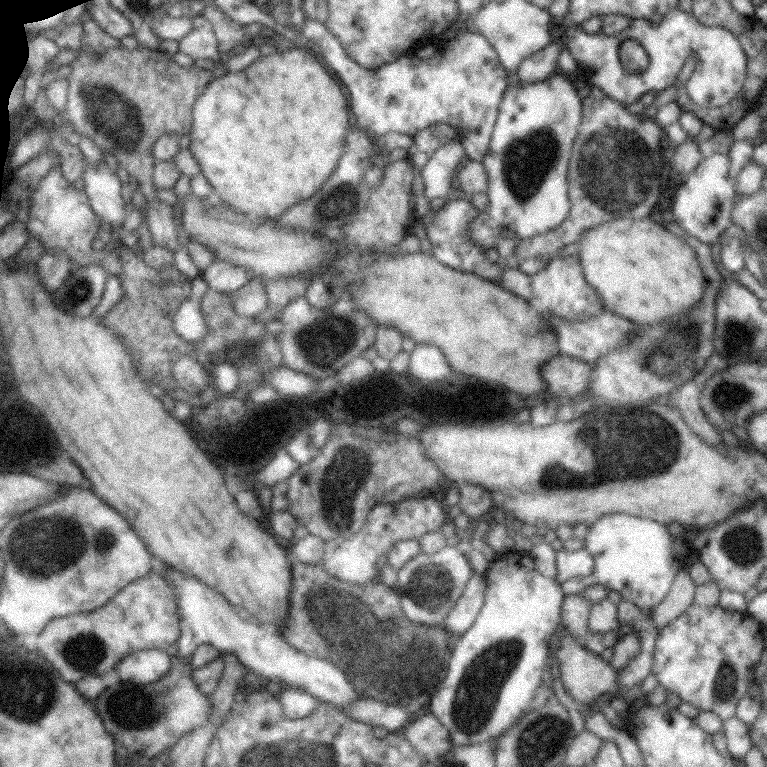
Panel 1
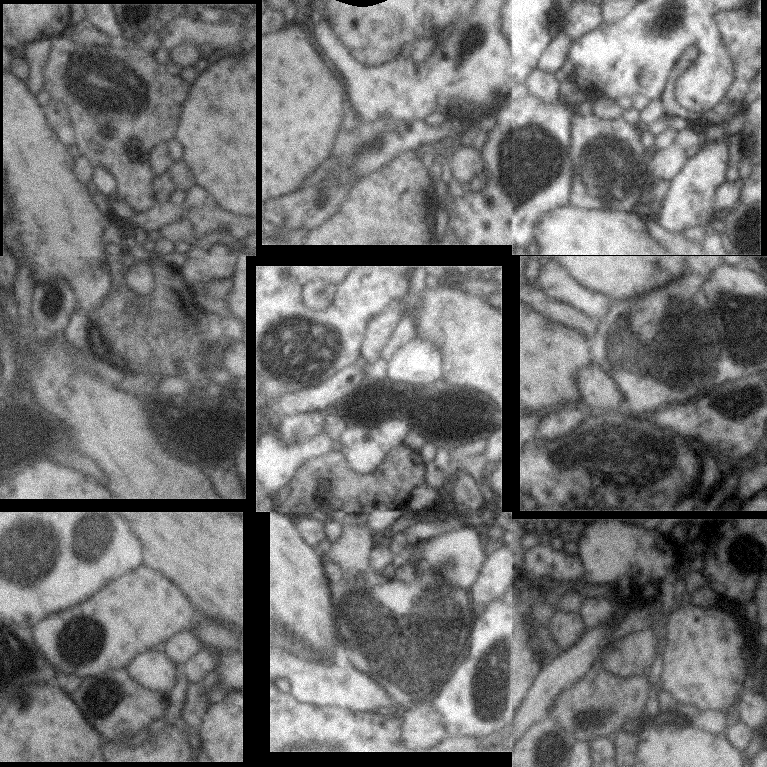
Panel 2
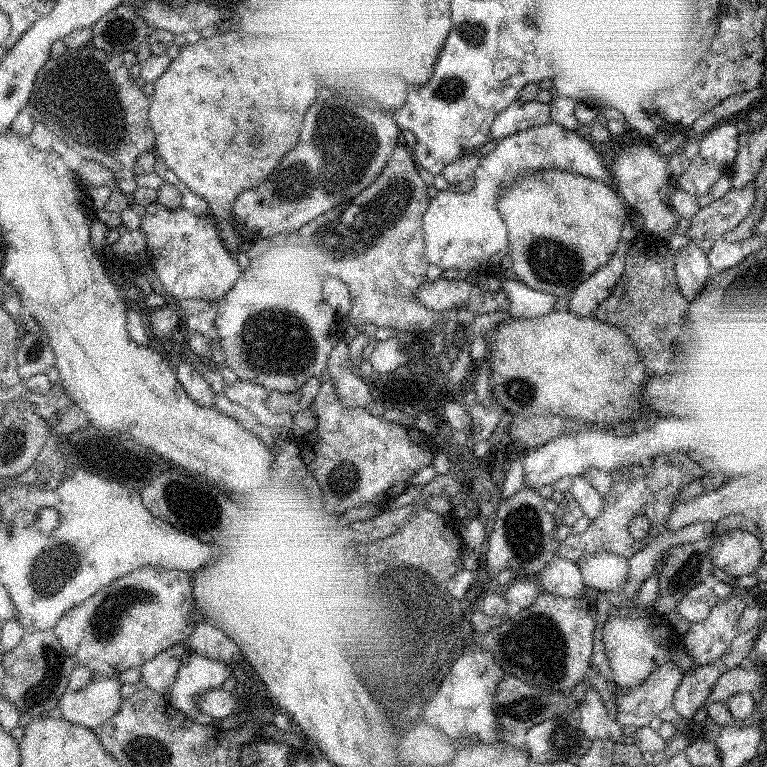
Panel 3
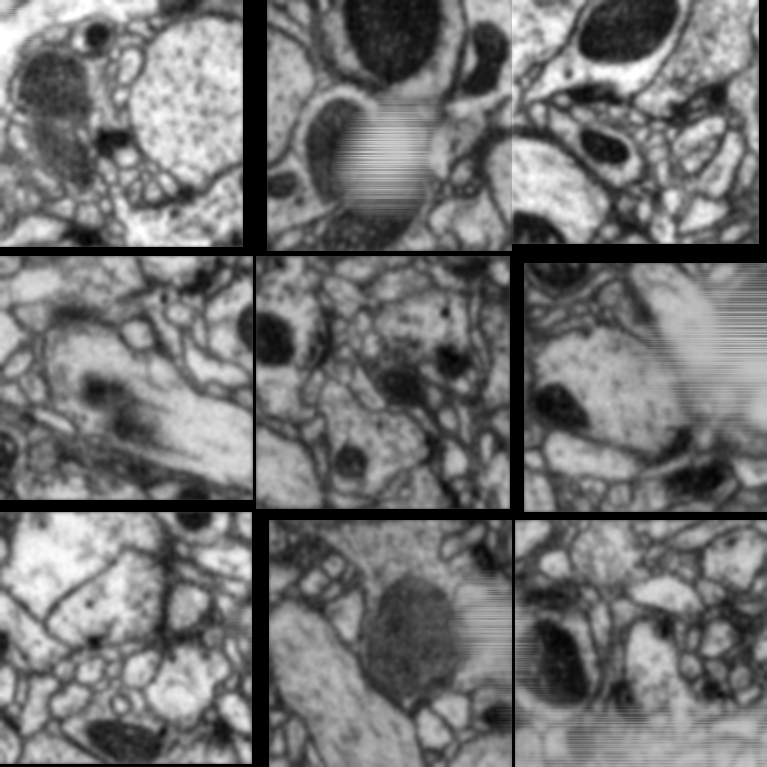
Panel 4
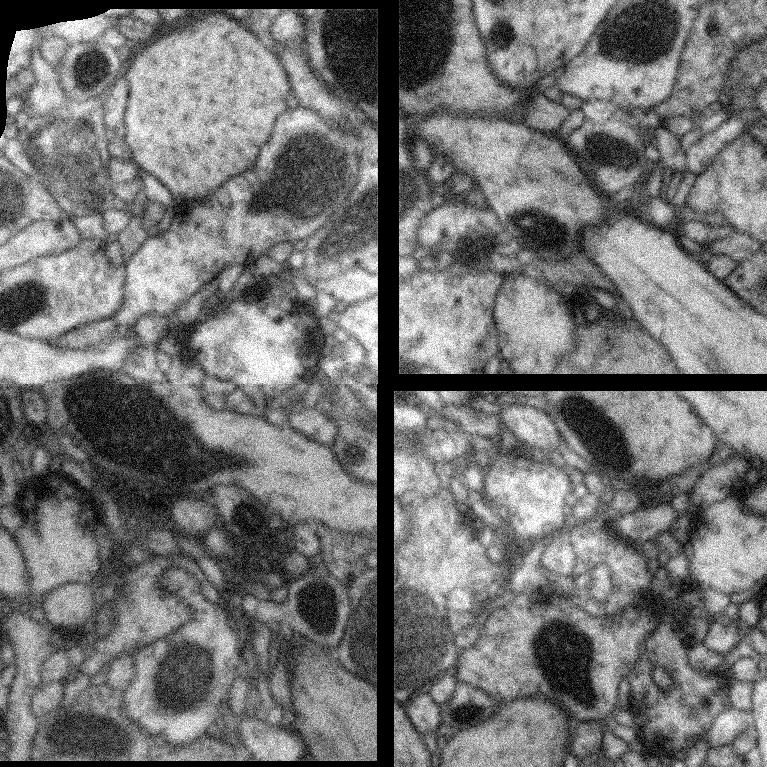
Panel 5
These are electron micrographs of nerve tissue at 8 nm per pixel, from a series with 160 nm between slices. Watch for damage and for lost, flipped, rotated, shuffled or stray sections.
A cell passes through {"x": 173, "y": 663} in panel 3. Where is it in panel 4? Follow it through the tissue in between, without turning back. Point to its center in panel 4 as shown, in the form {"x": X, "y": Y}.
{"x": 138, "y": 671}

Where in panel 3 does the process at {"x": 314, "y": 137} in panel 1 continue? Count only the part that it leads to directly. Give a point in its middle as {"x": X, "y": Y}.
{"x": 232, "y": 106}

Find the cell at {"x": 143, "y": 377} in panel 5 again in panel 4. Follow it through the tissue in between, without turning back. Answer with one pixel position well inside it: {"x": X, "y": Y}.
{"x": 139, "y": 332}

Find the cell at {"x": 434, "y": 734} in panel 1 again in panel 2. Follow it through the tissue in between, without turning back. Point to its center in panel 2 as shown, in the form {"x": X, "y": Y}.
{"x": 421, "y": 728}

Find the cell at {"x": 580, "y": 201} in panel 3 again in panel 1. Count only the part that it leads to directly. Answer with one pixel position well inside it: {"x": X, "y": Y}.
{"x": 644, "y": 274}

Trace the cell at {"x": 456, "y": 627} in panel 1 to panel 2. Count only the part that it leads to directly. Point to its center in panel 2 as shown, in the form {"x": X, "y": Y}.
{"x": 500, "y": 567}

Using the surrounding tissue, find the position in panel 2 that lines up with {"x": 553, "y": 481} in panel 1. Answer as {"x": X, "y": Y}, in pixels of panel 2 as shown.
{"x": 562, "y": 481}

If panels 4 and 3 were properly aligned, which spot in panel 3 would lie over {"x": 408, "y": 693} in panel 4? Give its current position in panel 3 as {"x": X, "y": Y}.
{"x": 396, "y": 685}

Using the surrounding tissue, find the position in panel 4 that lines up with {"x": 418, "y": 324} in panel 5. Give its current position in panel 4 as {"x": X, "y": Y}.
{"x": 401, "y": 331}

